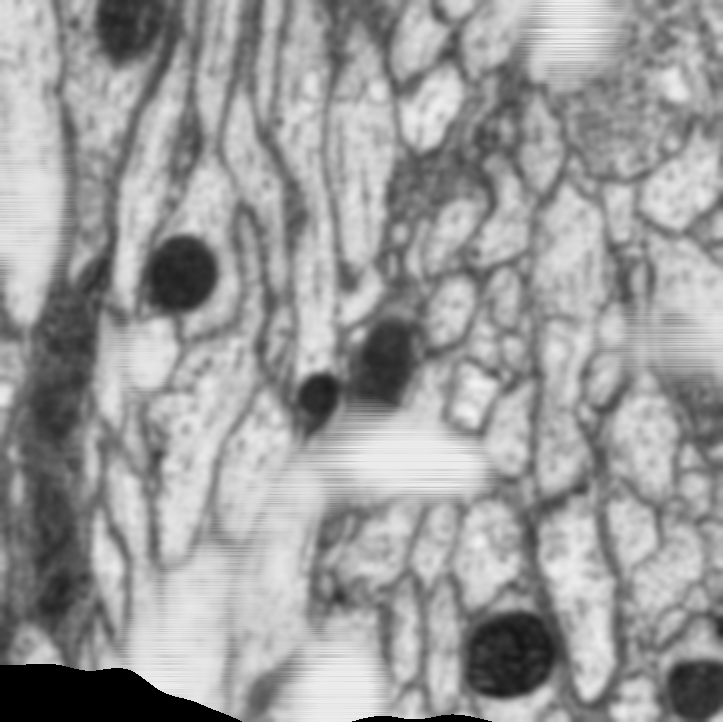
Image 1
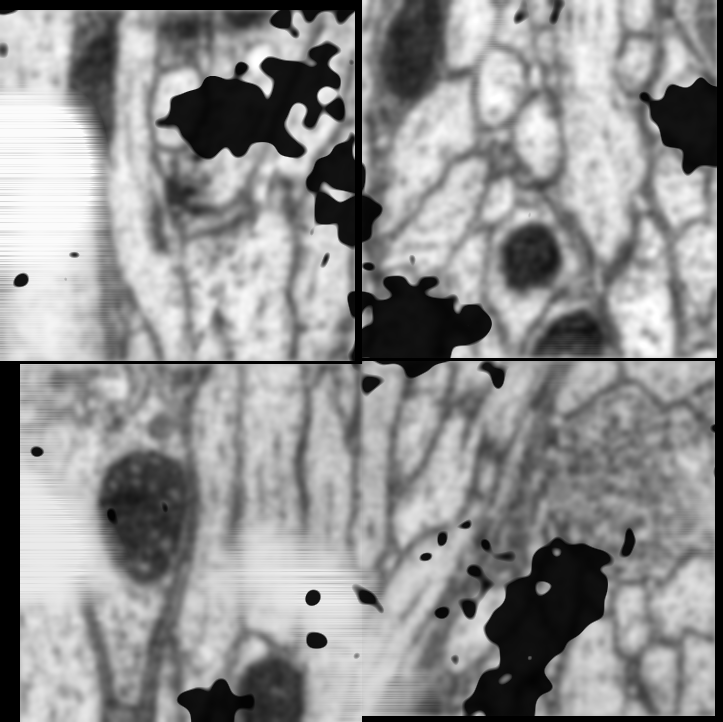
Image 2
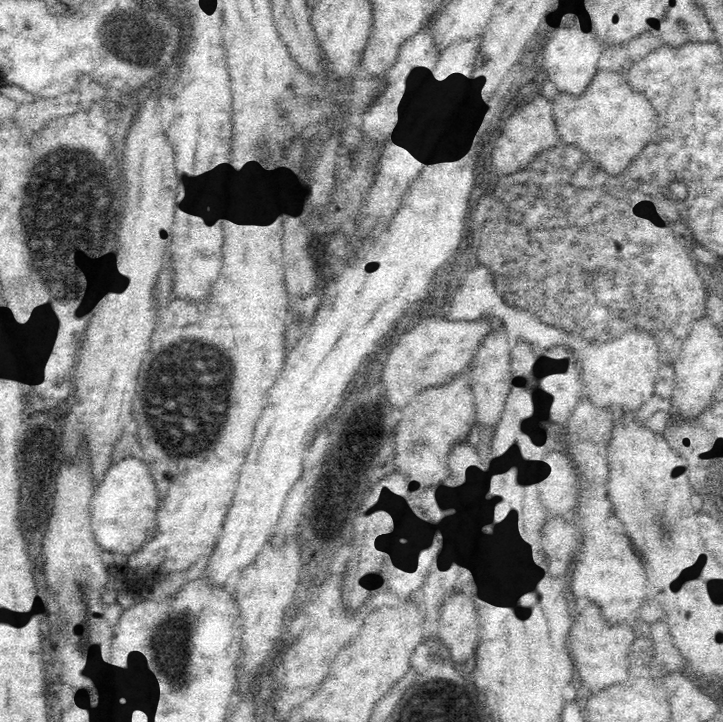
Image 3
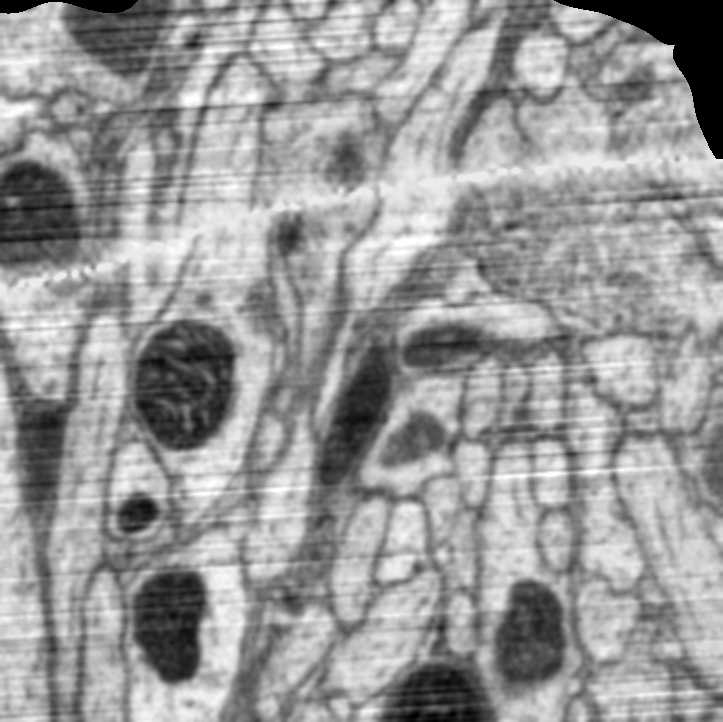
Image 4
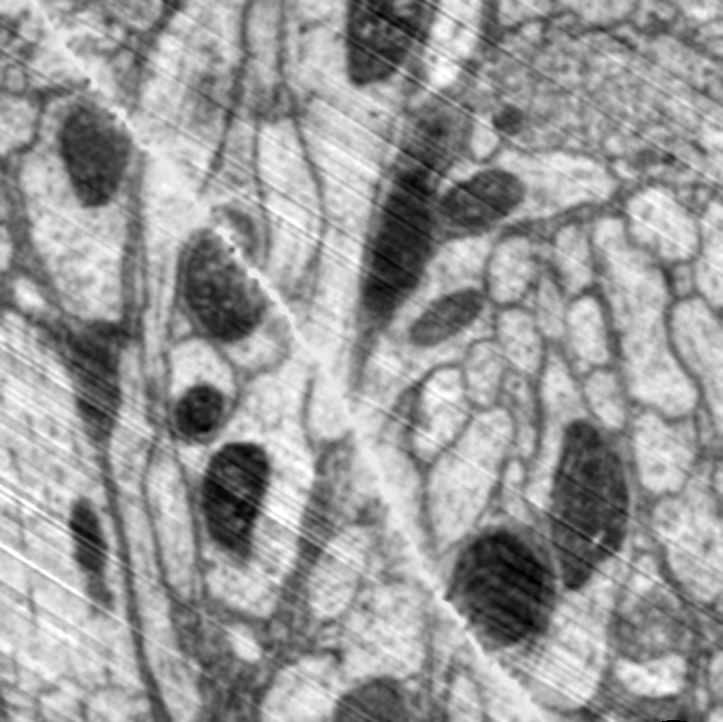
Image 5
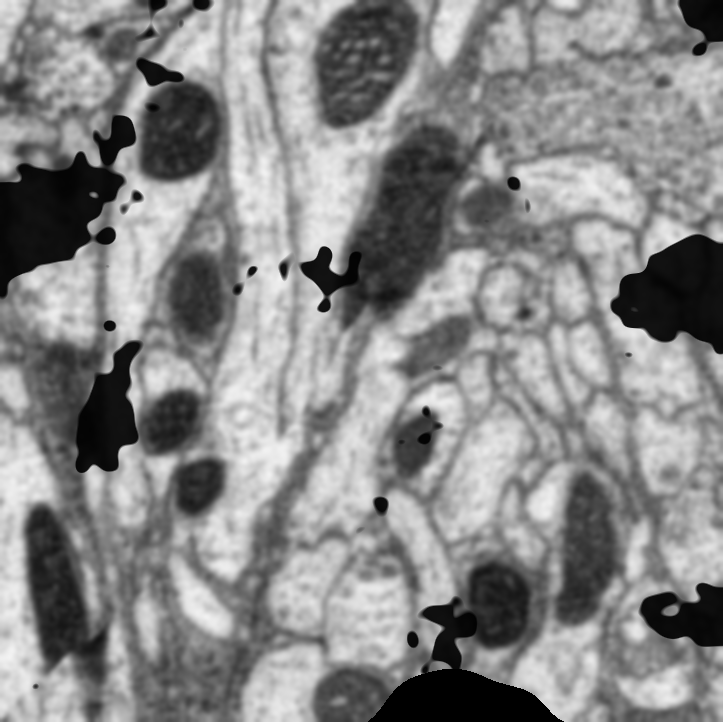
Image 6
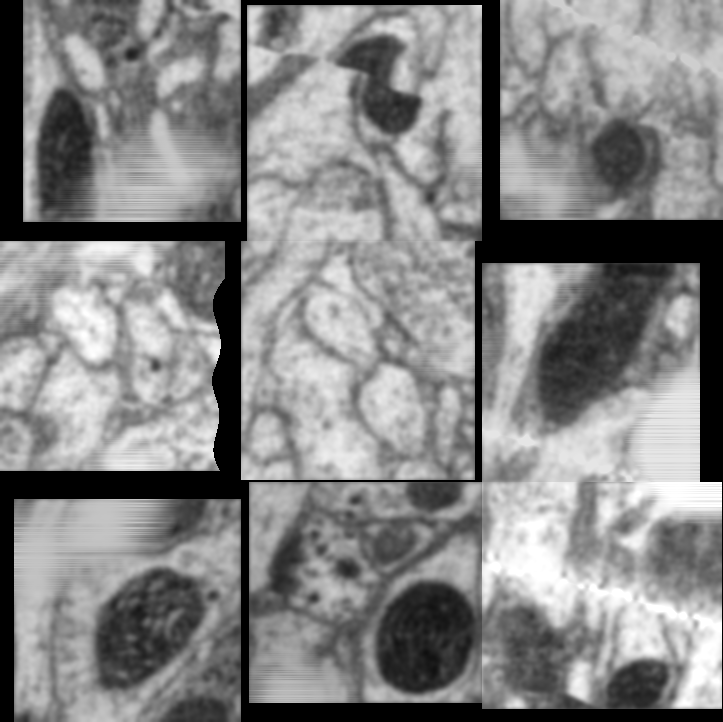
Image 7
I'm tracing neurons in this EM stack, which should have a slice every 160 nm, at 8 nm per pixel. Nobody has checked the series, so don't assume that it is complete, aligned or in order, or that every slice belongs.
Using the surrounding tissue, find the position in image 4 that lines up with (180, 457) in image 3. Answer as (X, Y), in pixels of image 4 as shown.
(177, 445)

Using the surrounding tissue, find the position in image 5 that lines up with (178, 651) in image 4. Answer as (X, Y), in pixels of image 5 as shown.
(246, 550)

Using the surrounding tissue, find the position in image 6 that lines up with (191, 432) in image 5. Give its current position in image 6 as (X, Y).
(157, 452)

